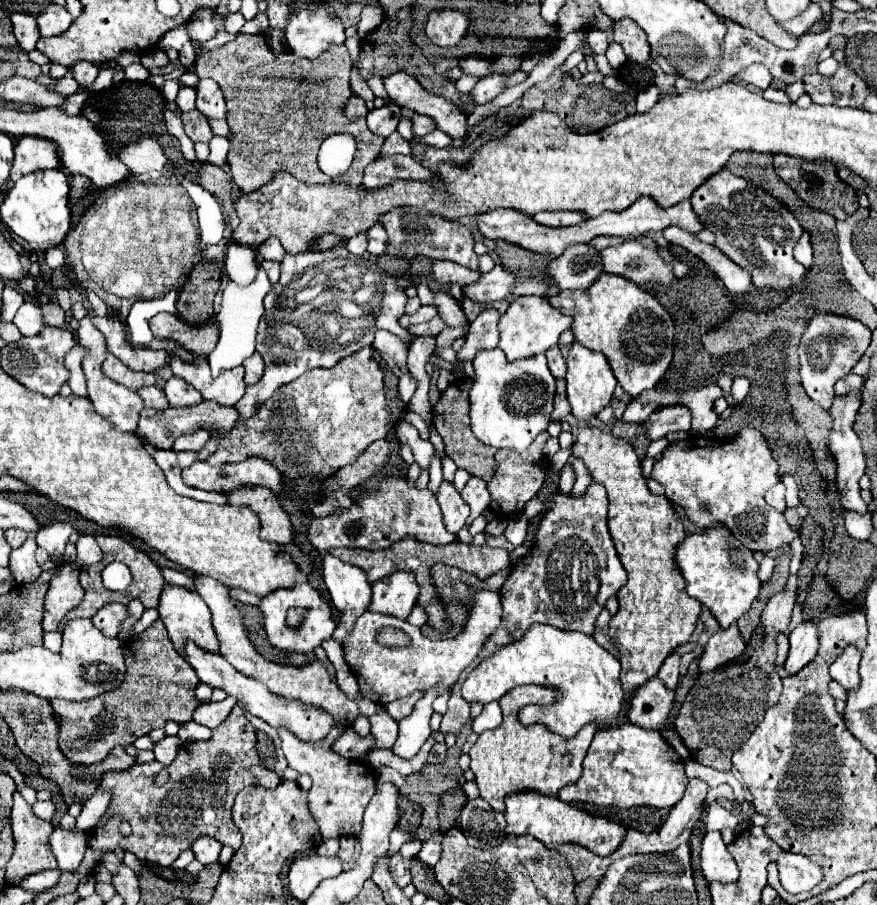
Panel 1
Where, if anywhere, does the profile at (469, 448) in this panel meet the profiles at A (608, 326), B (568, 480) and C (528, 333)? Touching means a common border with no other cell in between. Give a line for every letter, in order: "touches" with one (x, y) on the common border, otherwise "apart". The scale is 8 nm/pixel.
A: apart
B: apart
C: apart

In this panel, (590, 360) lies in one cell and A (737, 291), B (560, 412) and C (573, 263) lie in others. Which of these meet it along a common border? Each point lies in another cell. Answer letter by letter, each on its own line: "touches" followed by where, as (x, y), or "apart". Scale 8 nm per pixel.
A: apart
B: touches (567, 397)
C: apart

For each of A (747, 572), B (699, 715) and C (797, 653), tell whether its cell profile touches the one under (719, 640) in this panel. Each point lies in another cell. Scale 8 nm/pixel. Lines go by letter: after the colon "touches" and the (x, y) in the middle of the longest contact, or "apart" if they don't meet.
A: touches (729, 625)
B: touches (719, 667)
C: apart

